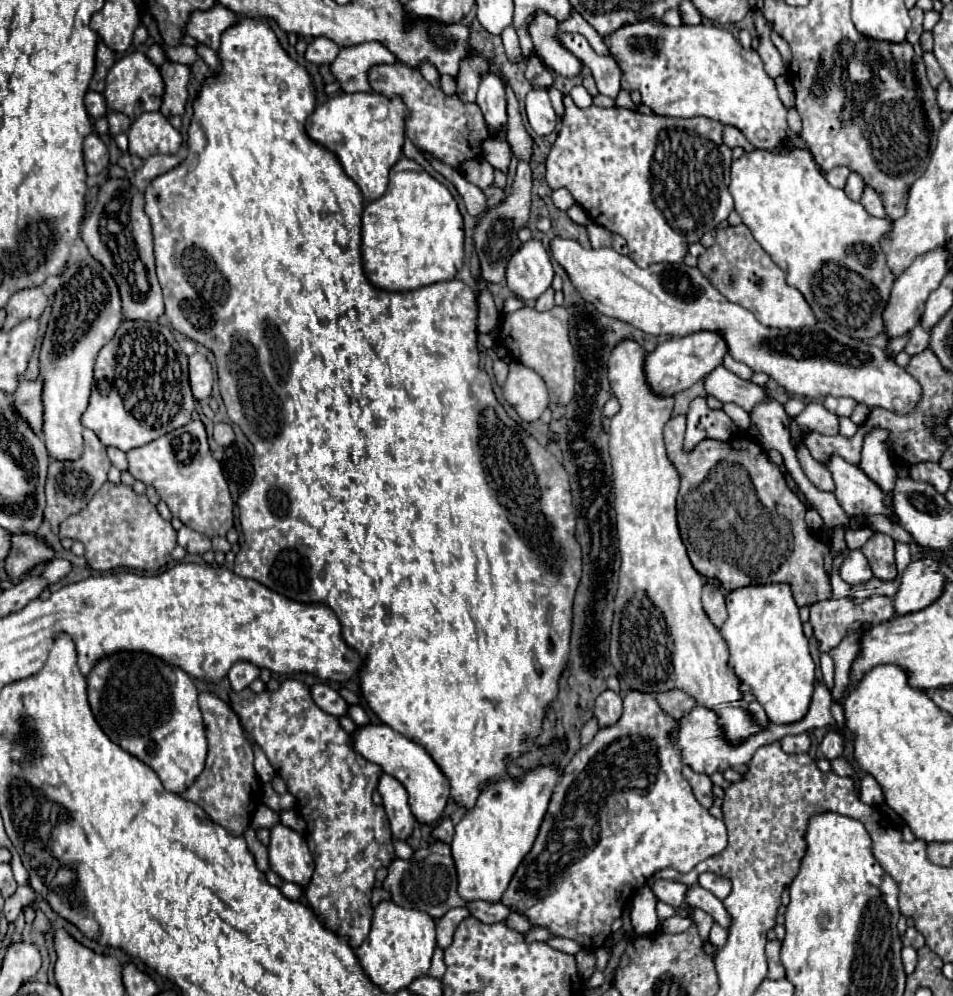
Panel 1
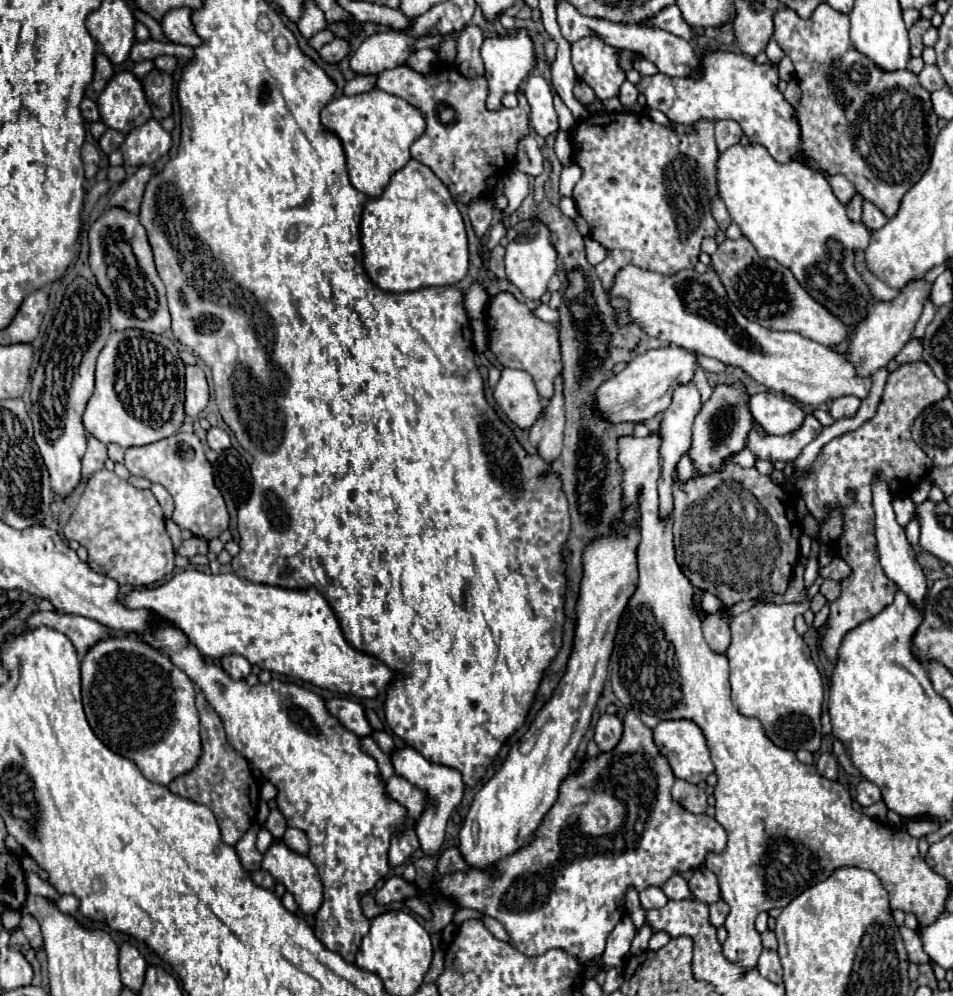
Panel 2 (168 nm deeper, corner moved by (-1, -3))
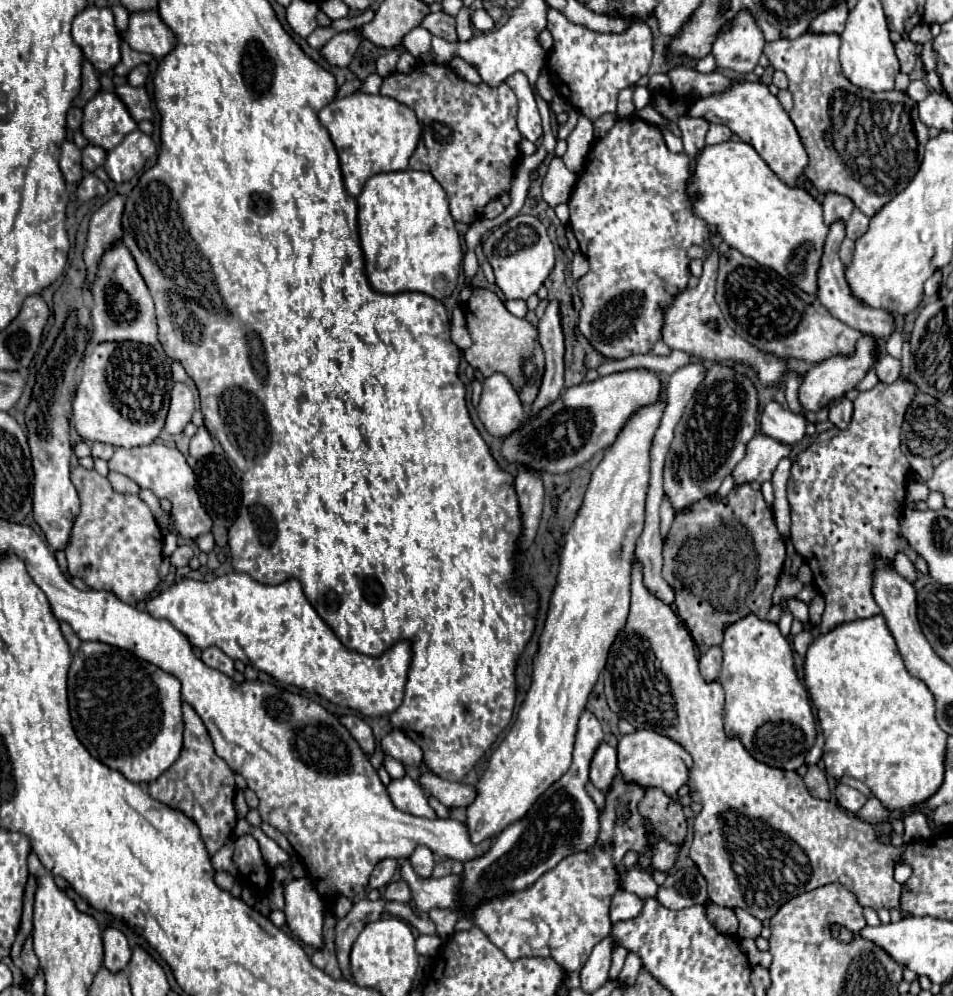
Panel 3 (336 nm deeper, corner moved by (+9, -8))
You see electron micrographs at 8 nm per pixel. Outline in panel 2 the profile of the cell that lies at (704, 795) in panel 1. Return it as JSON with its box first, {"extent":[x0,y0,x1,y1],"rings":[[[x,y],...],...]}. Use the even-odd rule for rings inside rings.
{"extent":[671,780,707,814],"rings":[[[675,780],[673,788],[671,788],[671,796],[675,798],[675,802],[679,802],[679,806],[683,806],[685,810],[689,810],[693,814],[703,814],[707,808],[707,796],[695,784]]]}

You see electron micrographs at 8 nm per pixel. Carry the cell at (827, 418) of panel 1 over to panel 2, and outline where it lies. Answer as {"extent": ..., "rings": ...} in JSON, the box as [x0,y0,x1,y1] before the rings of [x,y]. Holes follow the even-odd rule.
{"extent":[749,414,823,462],"rings":[[[807,414],[805,422],[801,428],[797,428],[791,434],[785,436],[759,436],[759,432],[751,432],[749,434],[749,450],[755,454],[755,458],[759,460],[767,460],[767,462],[791,462],[795,460],[801,450],[815,440],[821,434],[823,426],[819,424],[819,420],[811,414]]]}

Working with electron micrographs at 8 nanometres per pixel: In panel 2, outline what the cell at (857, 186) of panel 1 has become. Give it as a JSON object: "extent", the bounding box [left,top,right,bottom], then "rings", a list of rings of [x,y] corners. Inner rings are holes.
{"extent":[847,194,863,222],"rings":[[[859,194],[853,196],[853,200],[847,204],[847,216],[851,222],[859,222],[861,220],[861,204],[863,204],[863,198]]]}

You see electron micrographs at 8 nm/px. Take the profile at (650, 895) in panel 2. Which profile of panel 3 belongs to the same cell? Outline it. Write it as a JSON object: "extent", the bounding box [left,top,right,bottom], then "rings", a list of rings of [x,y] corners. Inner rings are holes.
{"extent":[611,889,643,923],"rings":[[[619,889],[611,901],[611,923],[633,919],[641,911],[643,911],[643,901],[637,895],[633,895],[625,889]]]}

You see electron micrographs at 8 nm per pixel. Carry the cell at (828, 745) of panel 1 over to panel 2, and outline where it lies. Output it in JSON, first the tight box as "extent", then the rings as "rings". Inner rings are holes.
{"extent":[817,754,839,780],"rings":[[[821,754],[821,758],[817,760],[817,774],[823,774],[823,778],[827,780],[837,780],[837,772],[839,772],[839,764],[835,760],[833,754]]]}

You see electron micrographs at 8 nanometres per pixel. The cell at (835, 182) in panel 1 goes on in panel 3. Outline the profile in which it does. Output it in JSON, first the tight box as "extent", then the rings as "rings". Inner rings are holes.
{"extent":[823,193,855,225],"rings":[[[827,193],[825,199],[823,199],[823,215],[825,215],[825,223],[827,225],[831,225],[837,219],[847,221],[853,209],[855,209],[853,201],[849,197],[845,197],[845,195]]]}

